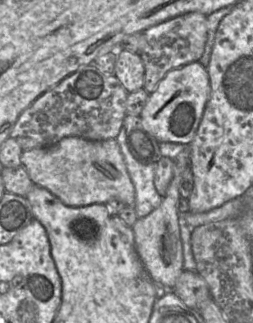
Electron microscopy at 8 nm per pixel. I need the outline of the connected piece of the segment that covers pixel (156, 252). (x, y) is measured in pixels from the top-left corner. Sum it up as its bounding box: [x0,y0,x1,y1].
[132,147,189,291]

